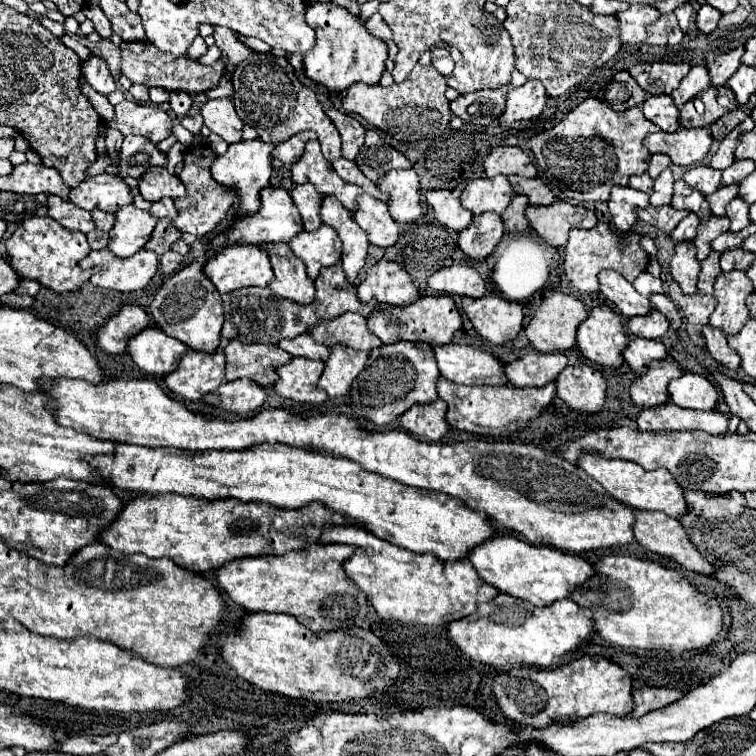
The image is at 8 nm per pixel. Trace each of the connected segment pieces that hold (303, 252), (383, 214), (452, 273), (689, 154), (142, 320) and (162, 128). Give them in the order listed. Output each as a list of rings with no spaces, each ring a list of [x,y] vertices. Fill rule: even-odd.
[[[321,224],[315,232],[301,232],[289,242],[291,250],[305,262],[309,278],[317,278],[321,268],[337,264],[341,258],[341,242],[335,230],[327,224]]]
[[[361,194],[357,198],[357,210],[353,212],[353,220],[367,232],[371,244],[387,248],[397,242],[397,222],[389,216],[387,204],[381,200],[371,198],[369,194]]]
[[[457,264],[457,266],[441,268],[427,280],[427,284],[437,294],[459,294],[471,298],[485,296],[485,282],[481,274],[471,266]]]
[[[679,128],[677,132],[653,132],[643,140],[645,148],[655,154],[667,154],[673,164],[691,166],[701,162],[711,148],[711,132],[709,128]]]
[[[123,306],[105,326],[99,328],[97,346],[109,354],[123,354],[127,340],[149,326],[149,316],[141,306]]]
[[[123,100],[115,106],[115,116],[107,124],[109,128],[117,128],[123,136],[139,134],[151,142],[165,140],[175,126],[173,118],[167,112],[161,112],[157,106],[129,100]]]

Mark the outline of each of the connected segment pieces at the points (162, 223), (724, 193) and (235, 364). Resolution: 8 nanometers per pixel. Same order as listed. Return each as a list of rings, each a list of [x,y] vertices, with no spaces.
[[[171,218],[159,220],[159,224],[155,226],[155,232],[153,232],[151,240],[145,244],[145,248],[157,252],[159,256],[163,252],[167,252],[171,248],[171,244],[183,236],[183,234],[179,234],[179,230],[173,230],[173,228],[175,228],[175,222]]]
[[[729,184],[729,186],[721,186],[717,192],[707,196],[707,202],[711,206],[711,212],[717,216],[725,214],[725,206],[729,204],[729,200],[733,200],[737,196],[739,186],[737,184]]]
[[[237,338],[229,340],[223,352],[227,358],[225,380],[251,378],[261,386],[273,384],[277,380],[277,374],[273,370],[291,360],[291,354],[281,350],[279,346],[243,344]]]

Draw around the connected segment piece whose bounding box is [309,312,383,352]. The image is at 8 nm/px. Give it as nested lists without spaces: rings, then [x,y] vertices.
[[[347,312],[335,320],[319,322],[315,328],[309,330],[309,336],[329,348],[339,344],[365,352],[371,352],[373,348],[383,344],[375,334],[371,334],[371,330],[367,328],[367,320],[353,312]]]

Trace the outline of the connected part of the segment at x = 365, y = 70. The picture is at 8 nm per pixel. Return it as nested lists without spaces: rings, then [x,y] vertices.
[[[315,2],[309,6],[305,20],[317,32],[317,44],[311,52],[305,54],[305,74],[327,86],[329,90],[345,90],[355,82],[377,84],[385,72],[387,44],[381,38],[375,38],[365,22],[359,16],[353,16],[347,8],[337,6],[335,2]]]

